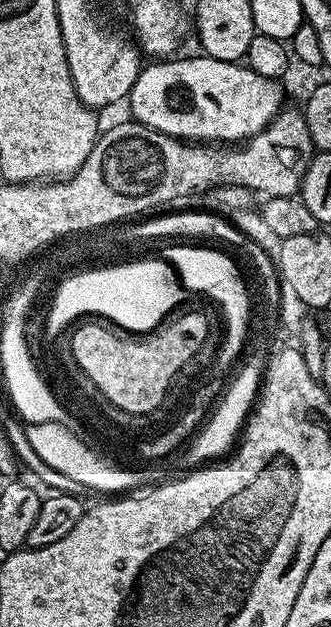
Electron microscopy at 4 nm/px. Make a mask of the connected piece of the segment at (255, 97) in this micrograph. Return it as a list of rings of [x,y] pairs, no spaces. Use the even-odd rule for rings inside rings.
[[[181,57],[142,65],[127,107],[133,113],[130,115],[147,128],[205,144],[241,144],[269,127],[281,113],[285,94],[278,79],[259,76],[241,62]]]

